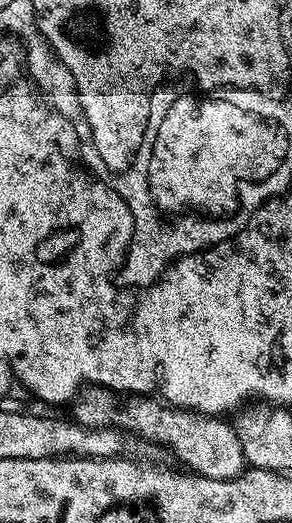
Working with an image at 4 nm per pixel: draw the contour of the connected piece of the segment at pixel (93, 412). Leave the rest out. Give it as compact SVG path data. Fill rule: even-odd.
M90 387L72 401L72 419L87 428L116 428L145 440L154 440L170 448L188 469L198 476L212 480L230 480L246 471L243 446L239 446L239 434L228 419L205 416L202 412L190 412L187 408L174 408L153 396L134 395L126 404L117 404L118 397L108 388Z

